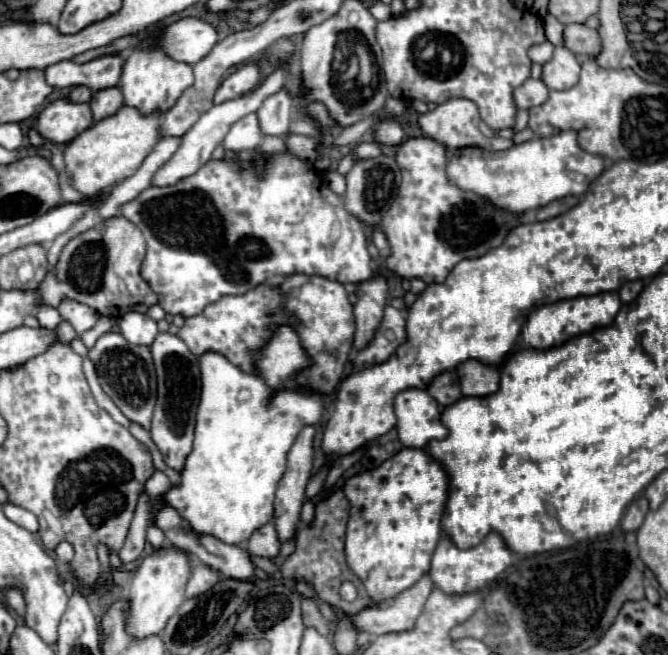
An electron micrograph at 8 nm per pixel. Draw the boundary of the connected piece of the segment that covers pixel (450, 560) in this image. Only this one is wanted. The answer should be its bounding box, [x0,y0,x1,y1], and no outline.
[430,533,514,593]

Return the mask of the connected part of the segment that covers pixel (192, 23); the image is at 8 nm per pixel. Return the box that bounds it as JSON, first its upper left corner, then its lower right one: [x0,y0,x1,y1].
[160,17,218,65]

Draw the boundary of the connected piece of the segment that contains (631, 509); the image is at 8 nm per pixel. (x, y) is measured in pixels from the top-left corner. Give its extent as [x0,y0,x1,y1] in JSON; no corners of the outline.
[622,495,650,531]

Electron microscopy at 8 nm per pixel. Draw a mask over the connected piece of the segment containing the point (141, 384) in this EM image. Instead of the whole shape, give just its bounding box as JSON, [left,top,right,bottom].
[88,331,158,431]

